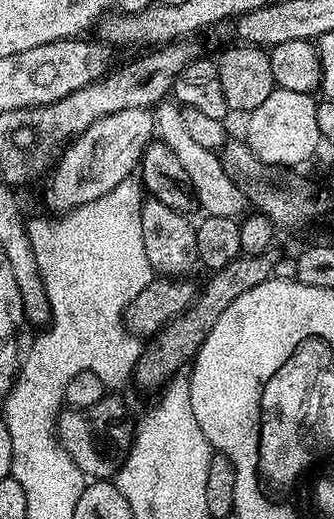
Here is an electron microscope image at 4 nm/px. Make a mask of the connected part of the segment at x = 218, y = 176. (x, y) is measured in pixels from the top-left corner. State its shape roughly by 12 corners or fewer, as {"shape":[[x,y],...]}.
{"shape":[[154,107],[155,138],[193,180],[204,215],[242,219],[249,203],[215,150],[189,136],[181,109]]}

